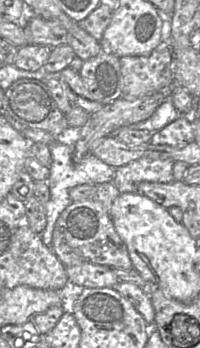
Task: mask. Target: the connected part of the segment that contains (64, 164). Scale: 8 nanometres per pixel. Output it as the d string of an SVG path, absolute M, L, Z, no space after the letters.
M54 141L50 144L51 164L49 166L49 178L47 180L50 188L50 199L45 204L47 224L41 234L42 241L47 246L52 244L52 236L57 219L66 207L72 202L69 190L82 184L97 185L106 182L112 182L116 168L106 164L93 154L87 154L80 163L74 163L72 160L73 145Z

